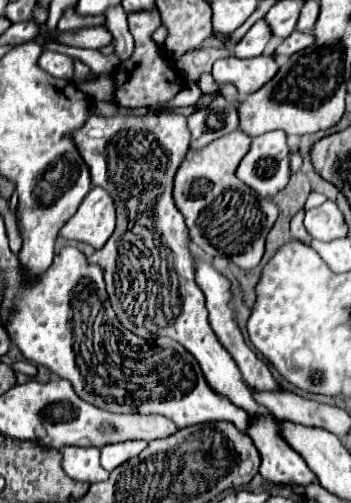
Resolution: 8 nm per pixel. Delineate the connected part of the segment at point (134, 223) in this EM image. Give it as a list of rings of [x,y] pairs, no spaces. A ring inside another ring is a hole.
[[[152,113],[140,117],[92,115],[72,133],[72,141],[90,169],[92,185],[106,189],[116,203],[118,227],[104,249],[88,257],[88,263],[98,265],[104,271],[106,293],[118,321],[128,331],[144,339],[156,339],[162,335],[176,339],[188,353],[194,355],[208,387],[248,413],[250,425],[246,435],[260,451],[260,475],[264,479],[286,485],[310,485],[316,475],[284,441],[280,435],[282,427],[276,417],[254,401],[238,365],[212,331],[208,309],[204,305],[204,293],[194,281],[188,227],[172,199],[172,179],[190,143],[186,117],[178,113],[160,113],[156,117],[152,117]],[[142,215],[150,215],[150,223],[142,225]]]

